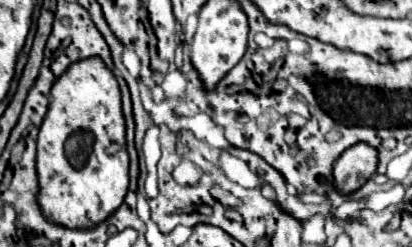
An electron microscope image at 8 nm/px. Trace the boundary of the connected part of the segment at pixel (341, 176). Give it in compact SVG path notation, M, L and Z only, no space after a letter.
M365 142L347 148L335 162L335 188L341 194L359 190L377 170L377 150Z

